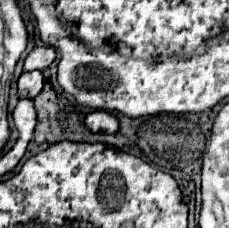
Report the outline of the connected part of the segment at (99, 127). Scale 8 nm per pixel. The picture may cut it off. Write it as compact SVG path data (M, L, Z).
M90 112L84 118L84 124L90 132L116 132L118 130L118 120L110 112Z

